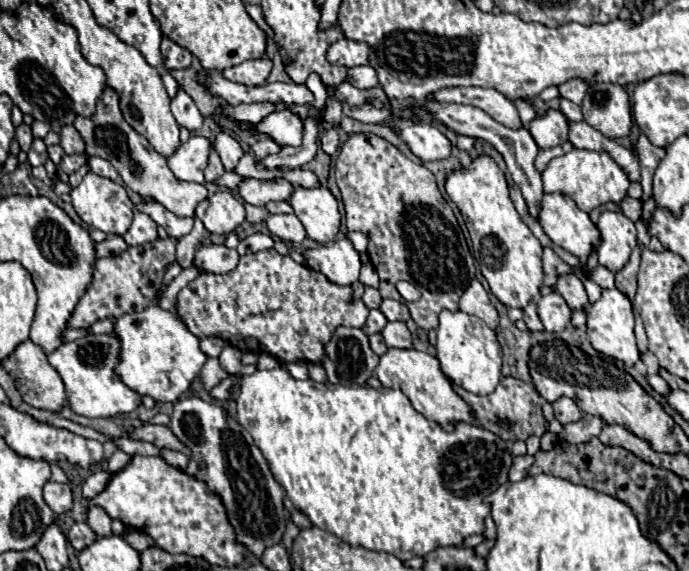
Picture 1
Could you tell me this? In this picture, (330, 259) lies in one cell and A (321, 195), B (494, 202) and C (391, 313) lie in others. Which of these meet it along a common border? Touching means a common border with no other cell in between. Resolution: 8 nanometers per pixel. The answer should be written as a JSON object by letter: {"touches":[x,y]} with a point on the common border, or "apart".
{"A":{"touches":[329,241]},"B":"apart","C":"apart"}

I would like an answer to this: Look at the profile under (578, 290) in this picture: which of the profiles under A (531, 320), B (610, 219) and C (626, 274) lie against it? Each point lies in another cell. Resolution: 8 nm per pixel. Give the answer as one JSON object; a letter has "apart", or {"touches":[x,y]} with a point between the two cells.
{"A":"apart","B":"apart","C":"apart"}

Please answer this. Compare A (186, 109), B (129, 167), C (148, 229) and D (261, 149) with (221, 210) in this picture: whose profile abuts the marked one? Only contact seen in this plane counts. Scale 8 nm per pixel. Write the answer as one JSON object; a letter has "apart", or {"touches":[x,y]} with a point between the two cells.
{"A":"apart","B":{"touches":[199,202]},"C":"apart","D":"apart"}

